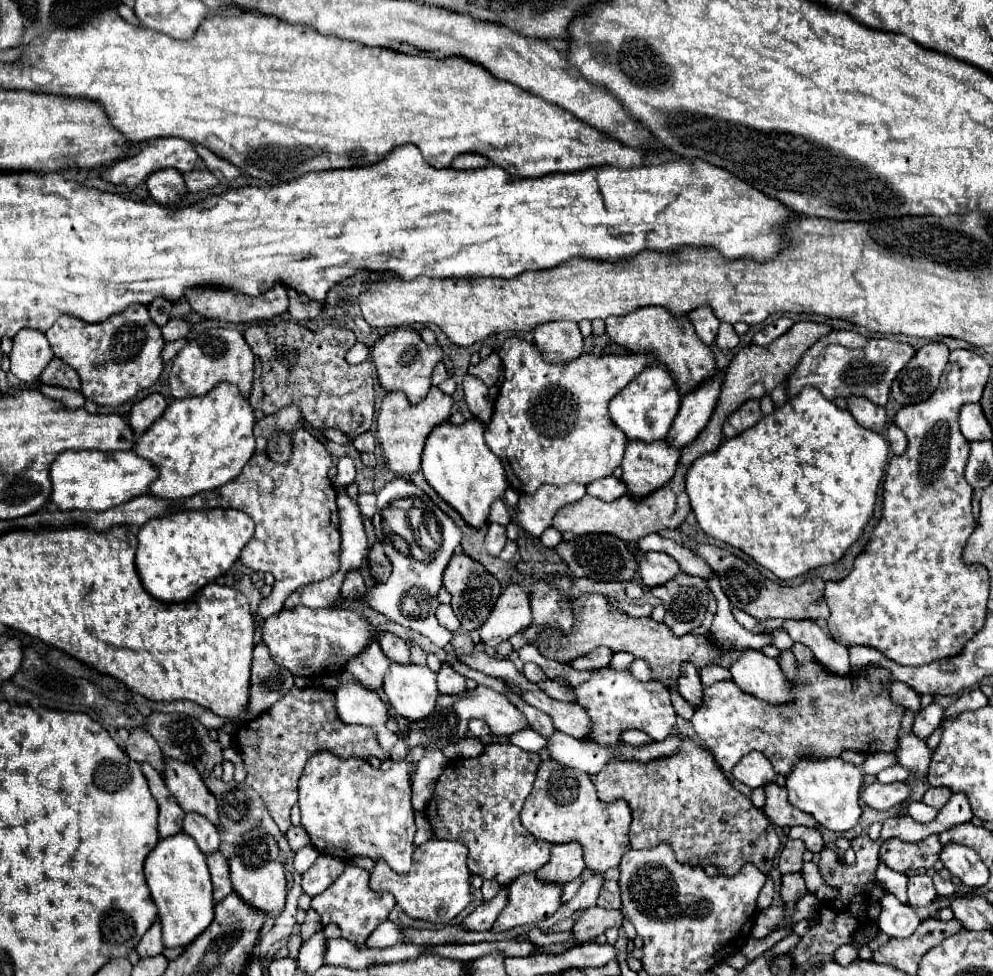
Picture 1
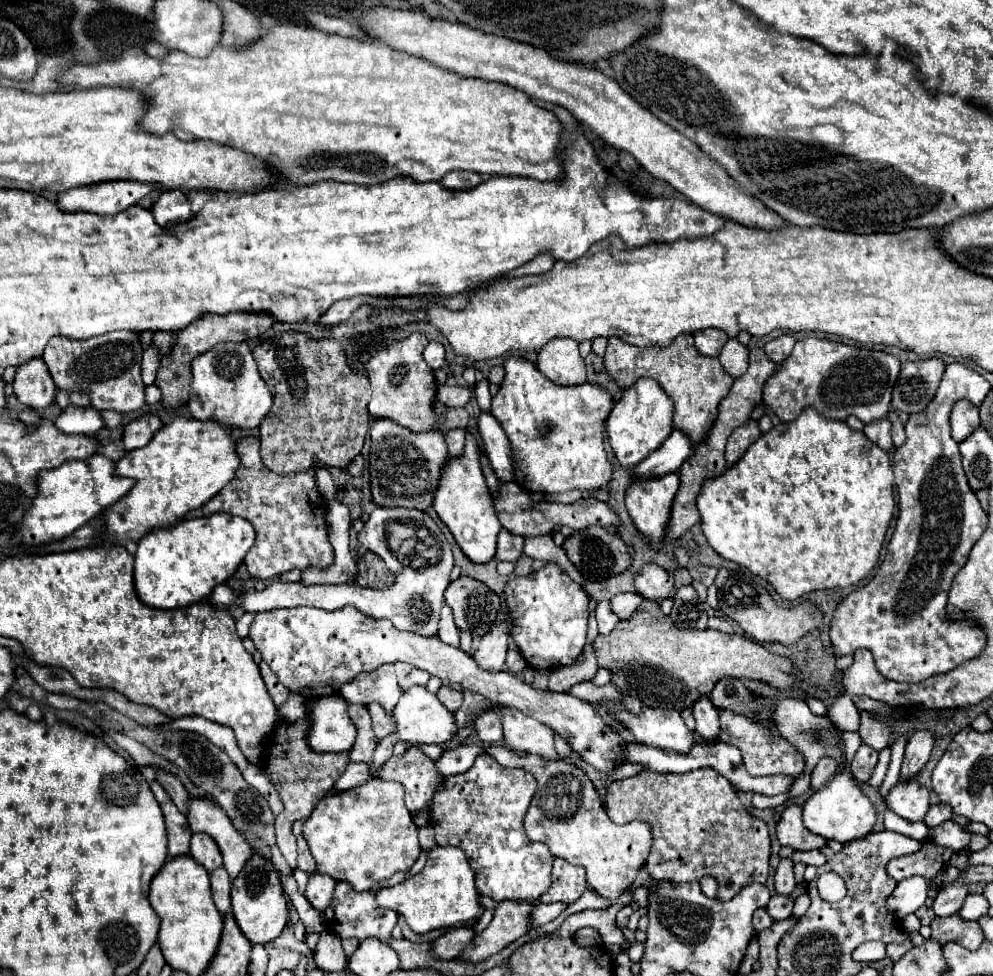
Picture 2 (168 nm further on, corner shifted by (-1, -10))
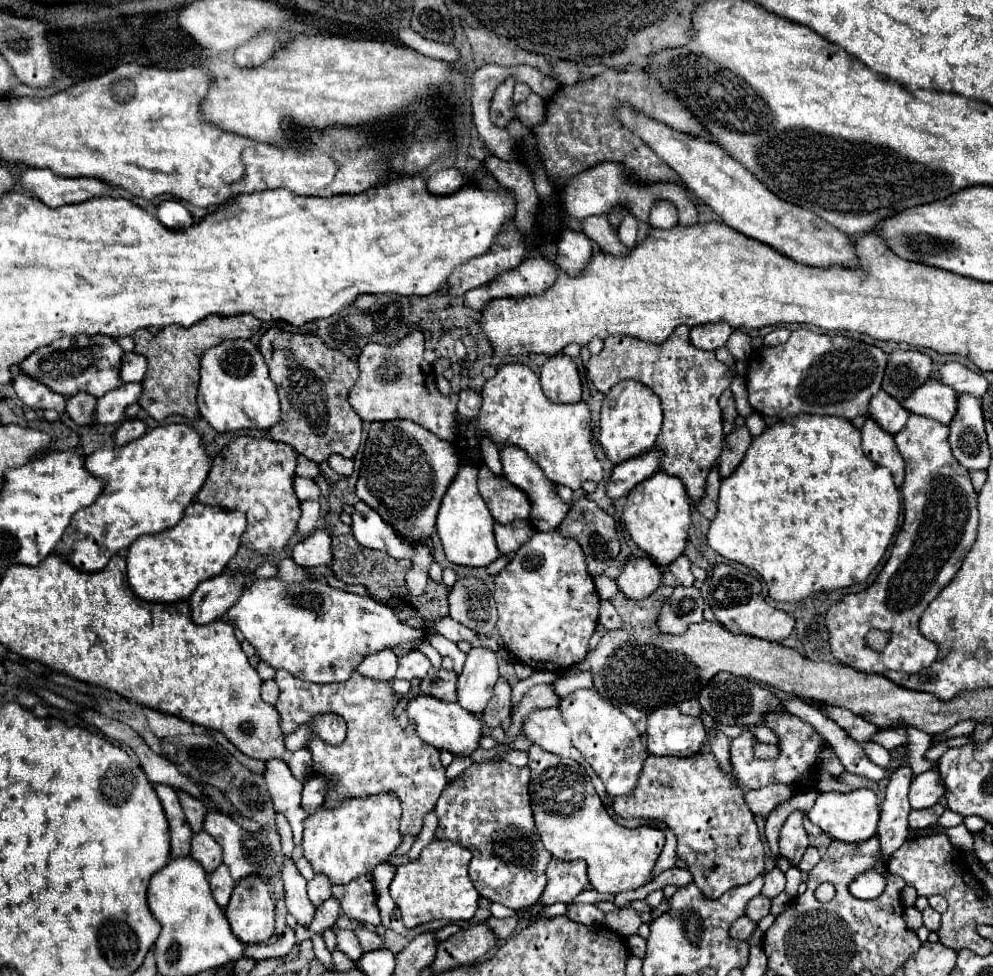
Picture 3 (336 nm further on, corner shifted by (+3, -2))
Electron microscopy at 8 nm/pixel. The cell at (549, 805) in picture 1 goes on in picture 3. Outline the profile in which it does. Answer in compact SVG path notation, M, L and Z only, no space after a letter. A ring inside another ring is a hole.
M532 745L528 749L528 767L532 771L530 777L530 801L532 801L532 811L534 811L534 821L536 821L536 831L544 843L544 847L556 857L564 861L572 859L582 859L588 865L588 881L598 893L612 893L618 895L622 891L638 889L642 887L654 869L654 863L658 855L662 853L664 847L664 833L654 827L638 827L638 829L628 829L620 827L618 823L612 821L608 811L602 807L602 801L598 793L594 791L594 785L588 777L588 773L572 759L556 757L548 751L542 751L540 747Z

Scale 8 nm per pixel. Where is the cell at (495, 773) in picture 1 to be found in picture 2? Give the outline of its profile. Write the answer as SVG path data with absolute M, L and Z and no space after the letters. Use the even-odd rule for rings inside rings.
M480 755L476 757L474 765L468 771L448 777L444 789L434 797L430 809L430 825L436 831L438 845L460 847L466 853L472 869L476 871L476 887L480 895L486 895L496 903L500 901L538 903L540 895L544 895L544 891L548 891L550 887L554 855L548 851L544 843L532 843L524 835L524 815L528 811L534 791L536 779L524 769L508 769L496 763L496 759L492 759L490 755Z

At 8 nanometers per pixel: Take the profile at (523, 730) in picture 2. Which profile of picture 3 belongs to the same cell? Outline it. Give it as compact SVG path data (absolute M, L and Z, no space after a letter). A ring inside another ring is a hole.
M556 707L530 711L522 721L522 735L540 749L560 755L580 759L580 753L570 743L568 727L562 721L562 715Z

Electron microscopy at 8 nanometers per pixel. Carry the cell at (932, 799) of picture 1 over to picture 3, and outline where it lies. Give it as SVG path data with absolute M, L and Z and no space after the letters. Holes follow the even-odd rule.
M932 805L932 807L920 809L920 811L912 811L910 813L910 827L924 829L924 827L936 823L938 817L942 815L942 811L944 811L944 807L940 807L940 805Z

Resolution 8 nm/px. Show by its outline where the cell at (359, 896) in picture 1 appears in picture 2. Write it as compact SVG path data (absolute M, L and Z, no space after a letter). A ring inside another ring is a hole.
M340 881L336 883L332 903L324 911L328 929L334 931L338 937L356 937L356 939L366 939L366 937L376 937L380 941L388 941L390 933L396 925L398 913L392 909L384 909L376 903L376 895L372 891L362 891L356 893L348 883Z

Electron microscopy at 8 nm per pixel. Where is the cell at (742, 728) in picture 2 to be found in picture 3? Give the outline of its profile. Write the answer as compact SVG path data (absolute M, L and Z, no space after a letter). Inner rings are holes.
M756 743L754 745L754 755L756 755L756 759L776 759L780 755L780 747L778 745Z

